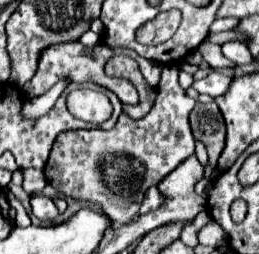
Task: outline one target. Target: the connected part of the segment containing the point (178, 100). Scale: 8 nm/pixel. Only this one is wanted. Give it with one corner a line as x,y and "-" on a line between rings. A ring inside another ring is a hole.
164,66
156,104
150,114
132,120
122,114
112,130
70,130
62,132
50,152
44,168
46,180
64,196
74,200
88,200
102,208
102,212
116,224
128,224
138,216
144,192
156,186
182,160
194,154
194,138
188,124
190,108
196,100
188,98
178,84
178,68
-
114,160
118,166
106,164

